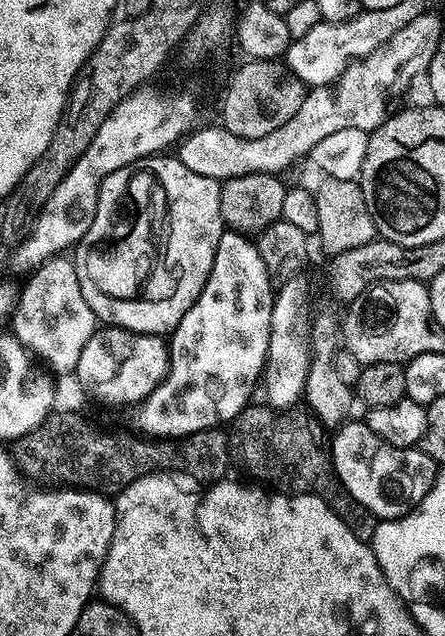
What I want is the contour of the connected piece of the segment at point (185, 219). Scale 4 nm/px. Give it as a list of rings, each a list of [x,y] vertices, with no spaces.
[[[160,154],[147,156],[143,160],[133,162],[121,170],[113,170],[105,182],[101,182],[99,196],[103,200],[115,200],[119,196],[121,186],[137,172],[137,166],[145,166],[157,172],[163,180],[163,196],[169,196],[171,202],[171,242],[165,260],[155,268],[149,302],[113,302],[103,294],[95,292],[95,288],[85,282],[85,278],[77,278],[81,282],[81,294],[85,294],[85,302],[89,302],[89,310],[93,310],[96,321],[112,328],[124,328],[145,336],[163,336],[175,331],[175,327],[185,318],[189,306],[197,302],[205,282],[209,278],[209,270],[213,270],[213,258],[217,250],[217,242],[223,236],[225,225],[221,218],[220,181],[195,174],[179,161],[178,155]]]

